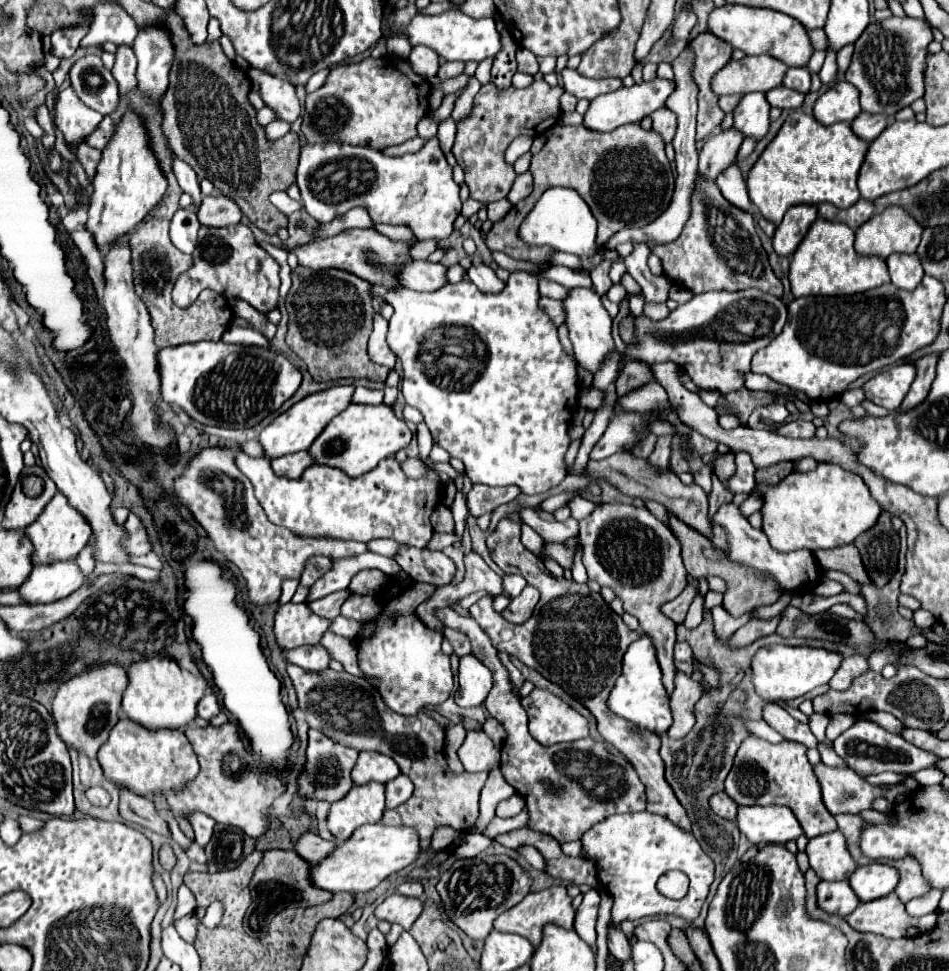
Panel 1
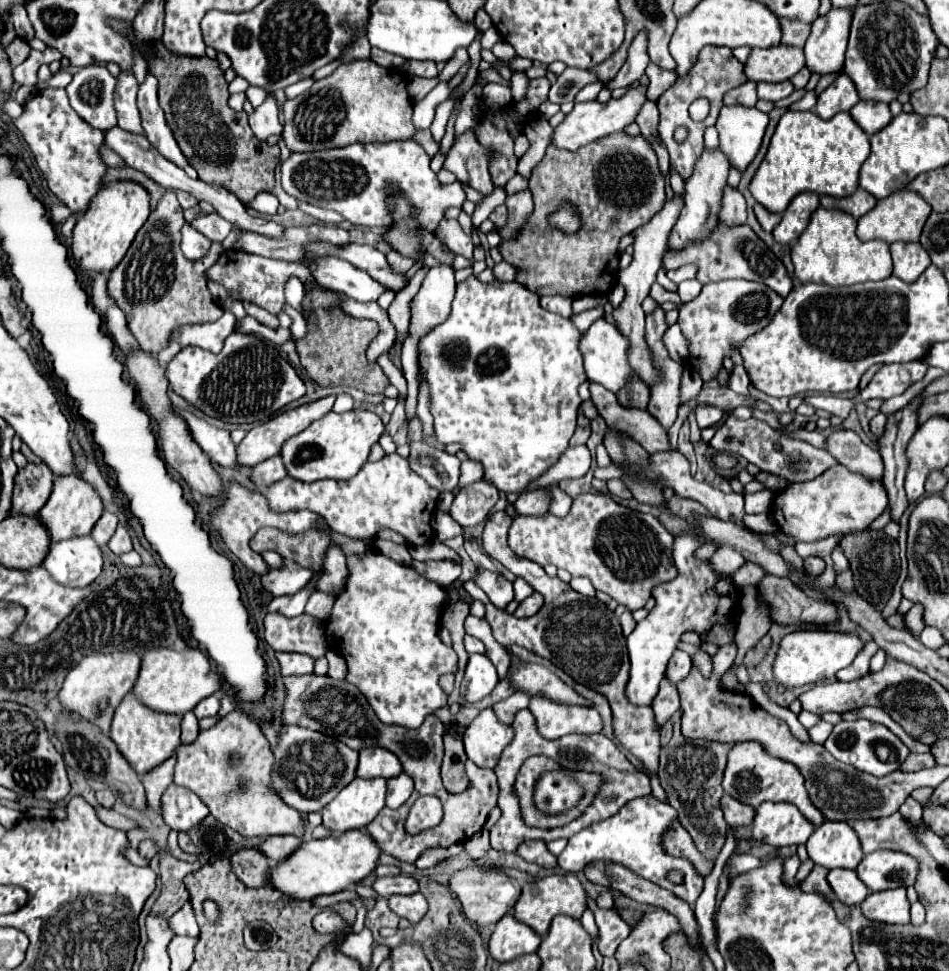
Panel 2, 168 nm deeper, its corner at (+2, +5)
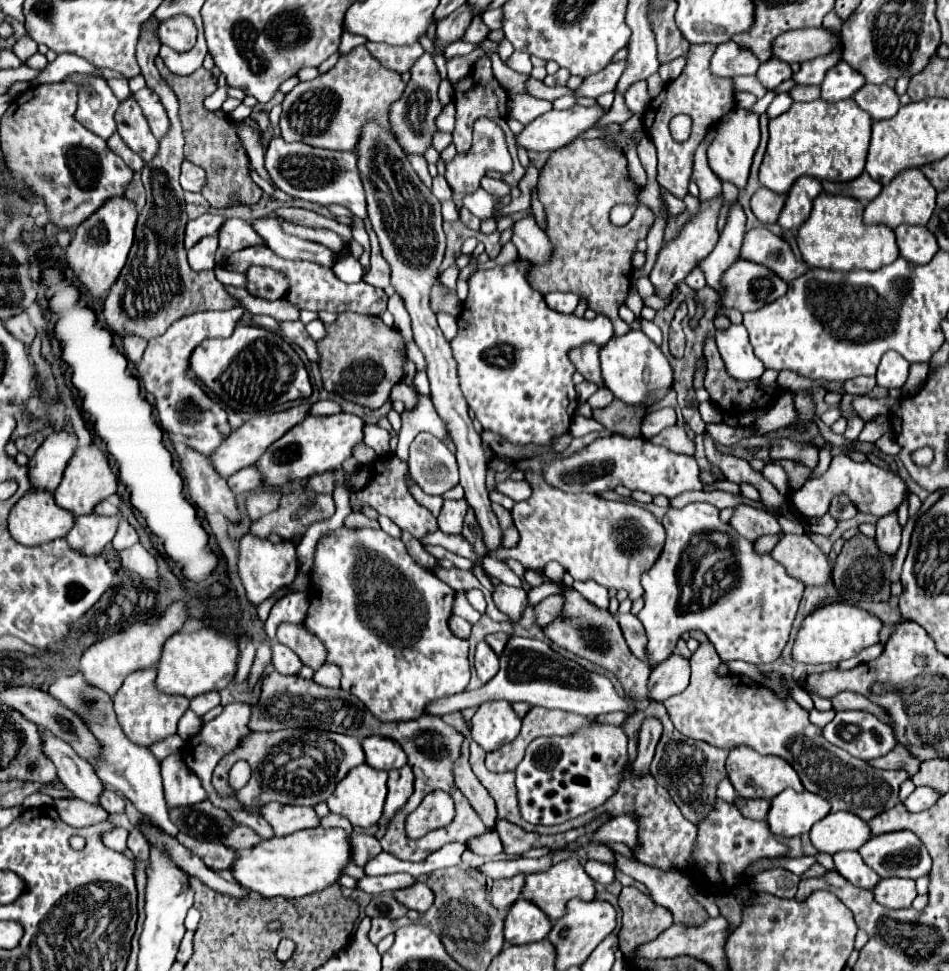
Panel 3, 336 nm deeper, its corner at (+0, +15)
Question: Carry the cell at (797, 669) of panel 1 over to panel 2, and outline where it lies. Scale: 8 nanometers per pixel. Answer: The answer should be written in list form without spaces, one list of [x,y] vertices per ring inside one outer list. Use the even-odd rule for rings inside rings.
[[[793,631],[787,633],[779,645],[777,659],[773,665],[773,673],[777,683],[785,687],[801,687],[809,683],[817,683],[829,677],[843,667],[849,667],[853,659],[861,653],[863,641],[857,633],[839,633],[839,631]]]

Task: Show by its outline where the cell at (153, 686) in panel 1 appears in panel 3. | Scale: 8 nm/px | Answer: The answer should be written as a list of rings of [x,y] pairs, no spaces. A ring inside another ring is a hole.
[[[199,629],[195,633],[175,633],[163,645],[161,659],[157,663],[157,679],[155,685],[161,693],[167,695],[183,695],[193,699],[201,693],[221,691],[227,687],[237,669],[237,641],[233,637],[221,635],[215,629]]]

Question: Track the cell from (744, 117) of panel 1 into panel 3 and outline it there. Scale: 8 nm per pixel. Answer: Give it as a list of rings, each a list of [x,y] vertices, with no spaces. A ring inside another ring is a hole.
[[[737,107],[737,109],[733,109],[733,113],[727,113],[715,125],[715,139],[711,141],[711,145],[707,149],[709,167],[715,171],[715,175],[721,181],[731,181],[739,189],[743,189],[747,183],[749,167],[751,167],[757,147],[759,147],[759,115]]]

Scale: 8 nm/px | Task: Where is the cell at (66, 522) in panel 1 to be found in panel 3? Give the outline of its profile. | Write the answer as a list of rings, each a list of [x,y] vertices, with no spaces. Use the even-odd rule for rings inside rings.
[[[89,445],[89,447],[81,447],[75,451],[75,455],[67,463],[67,467],[63,471],[63,479],[61,479],[59,487],[53,491],[53,495],[55,495],[55,503],[61,509],[67,509],[69,513],[73,513],[77,517],[77,515],[93,513],[95,505],[101,503],[103,499],[107,499],[115,491],[117,491],[117,475],[113,473],[107,455],[101,449],[97,449],[95,445]]]

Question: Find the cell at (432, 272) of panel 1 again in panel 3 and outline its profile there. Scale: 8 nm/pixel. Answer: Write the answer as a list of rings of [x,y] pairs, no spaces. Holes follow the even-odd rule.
[[[279,219],[281,221],[281,229],[285,229],[285,233],[293,233],[301,239],[309,239],[309,241],[315,241],[315,243],[321,243],[321,245],[327,245],[329,249],[333,249],[335,253],[343,253],[347,247],[345,247],[345,241],[331,229],[313,229],[313,227],[303,227],[303,225],[297,225],[297,223],[291,223],[287,219]]]

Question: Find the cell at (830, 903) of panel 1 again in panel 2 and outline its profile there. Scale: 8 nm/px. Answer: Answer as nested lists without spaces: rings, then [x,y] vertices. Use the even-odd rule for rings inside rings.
[[[831,869],[827,881],[837,899],[847,905],[859,905],[869,895],[867,885],[857,877],[853,869]]]

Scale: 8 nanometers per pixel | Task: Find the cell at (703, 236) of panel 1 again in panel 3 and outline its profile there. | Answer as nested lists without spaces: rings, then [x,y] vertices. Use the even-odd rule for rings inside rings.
[[[765,227],[751,229],[745,233],[739,259],[757,261],[767,269],[773,269],[773,273],[777,273],[787,283],[801,277],[809,269],[803,261],[795,259],[785,239],[773,235]]]

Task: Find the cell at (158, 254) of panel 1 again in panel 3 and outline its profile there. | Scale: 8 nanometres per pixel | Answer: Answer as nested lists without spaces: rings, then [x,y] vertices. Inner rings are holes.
[[[153,15],[153,21],[141,29],[141,37],[137,43],[137,61],[141,67],[141,73],[147,81],[147,87],[153,89],[163,107],[167,109],[167,115],[171,119],[169,133],[159,141],[159,153],[149,165],[143,167],[143,185],[147,191],[147,205],[139,213],[137,227],[135,227],[135,241],[129,251],[125,269],[121,271],[121,277],[113,283],[113,289],[109,289],[103,315],[107,319],[107,325],[111,331],[119,333],[121,337],[127,333],[135,333],[143,339],[159,337],[167,331],[167,327],[189,313],[195,311],[223,311],[237,305],[233,297],[223,289],[223,285],[217,281],[213,271],[193,271],[187,263],[187,249],[183,245],[183,233],[187,225],[187,211],[185,211],[185,199],[183,189],[179,185],[179,169],[185,159],[183,153],[183,129],[177,117],[177,97],[169,89],[169,85],[161,79],[155,67],[155,57],[159,55],[161,41],[157,41],[157,33],[153,33],[153,25],[157,25],[157,19]]]

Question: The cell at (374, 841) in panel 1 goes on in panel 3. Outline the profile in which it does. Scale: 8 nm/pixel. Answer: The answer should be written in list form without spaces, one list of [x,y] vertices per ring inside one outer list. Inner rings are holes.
[[[313,827],[305,831],[295,831],[287,837],[271,837],[255,845],[249,853],[233,865],[233,877],[247,889],[261,893],[263,897],[305,897],[317,893],[339,881],[343,869],[353,859],[353,847],[349,833],[343,829],[323,829]]]

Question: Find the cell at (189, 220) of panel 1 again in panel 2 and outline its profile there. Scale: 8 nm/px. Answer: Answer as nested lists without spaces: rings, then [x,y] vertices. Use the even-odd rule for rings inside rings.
[[[185,223],[183,227],[183,241],[181,241],[181,249],[183,255],[189,261],[199,261],[207,255],[207,251],[211,249],[211,241],[203,235],[199,235],[199,231],[195,231],[189,223]]]

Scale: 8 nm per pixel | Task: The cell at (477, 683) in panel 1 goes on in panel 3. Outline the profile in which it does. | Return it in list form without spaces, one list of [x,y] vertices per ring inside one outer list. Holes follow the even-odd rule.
[[[481,641],[477,645],[477,651],[475,651],[475,671],[477,671],[477,677],[481,679],[481,683],[487,683],[499,671],[499,659],[493,653],[493,649],[489,649],[489,645],[485,641]]]

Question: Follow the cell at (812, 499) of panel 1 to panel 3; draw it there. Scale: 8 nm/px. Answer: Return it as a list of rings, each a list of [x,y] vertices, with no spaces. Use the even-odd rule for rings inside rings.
[[[837,455],[833,457],[829,469],[821,477],[809,479],[801,489],[791,491],[789,501],[803,517],[817,519],[829,511],[833,497],[839,497],[839,495],[849,497],[849,501],[857,507],[859,513],[871,513],[875,517],[883,517],[887,513],[897,511],[897,507],[907,495],[907,485],[899,475],[885,471],[869,461],[853,461],[847,455]]]

